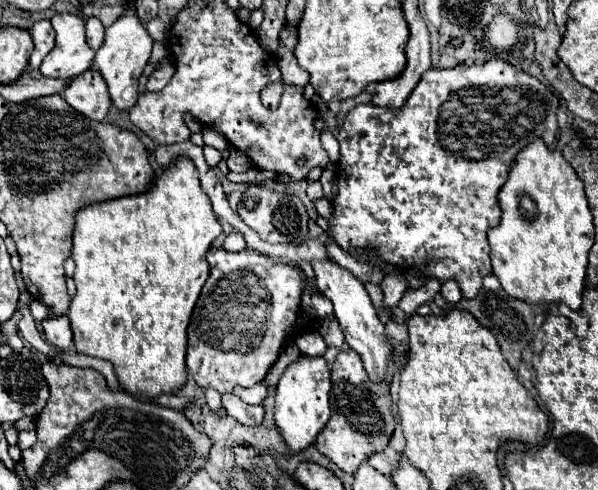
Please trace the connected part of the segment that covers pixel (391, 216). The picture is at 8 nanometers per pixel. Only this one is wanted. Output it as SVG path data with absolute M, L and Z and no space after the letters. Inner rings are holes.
M492 58L480 66L464 66L458 64L456 68L446 68L446 70L428 70L422 74L422 80L418 86L412 90L408 100L404 102L402 108L390 110L390 108L380 108L374 104L358 104L352 108L338 132L338 142L340 142L340 156L342 162L338 164L338 176L340 176L340 190L338 198L334 202L334 220L330 222L330 234L334 240L350 254L354 254L354 248L372 248L378 252L378 256L402 270L416 268L428 278L436 278L440 282L444 280L458 280L462 288L462 298L474 298L482 286L482 278L492 272L490 266L490 246L486 240L486 230L496 226L500 222L500 208L496 202L496 194L500 186L508 178L510 164L514 162L514 156L528 146L534 138L544 138L544 142L550 146L556 142L556 132L558 132L558 122L556 122L556 112L558 112L558 98L552 94L550 88L546 88L540 80L534 76L514 68L512 64Z

